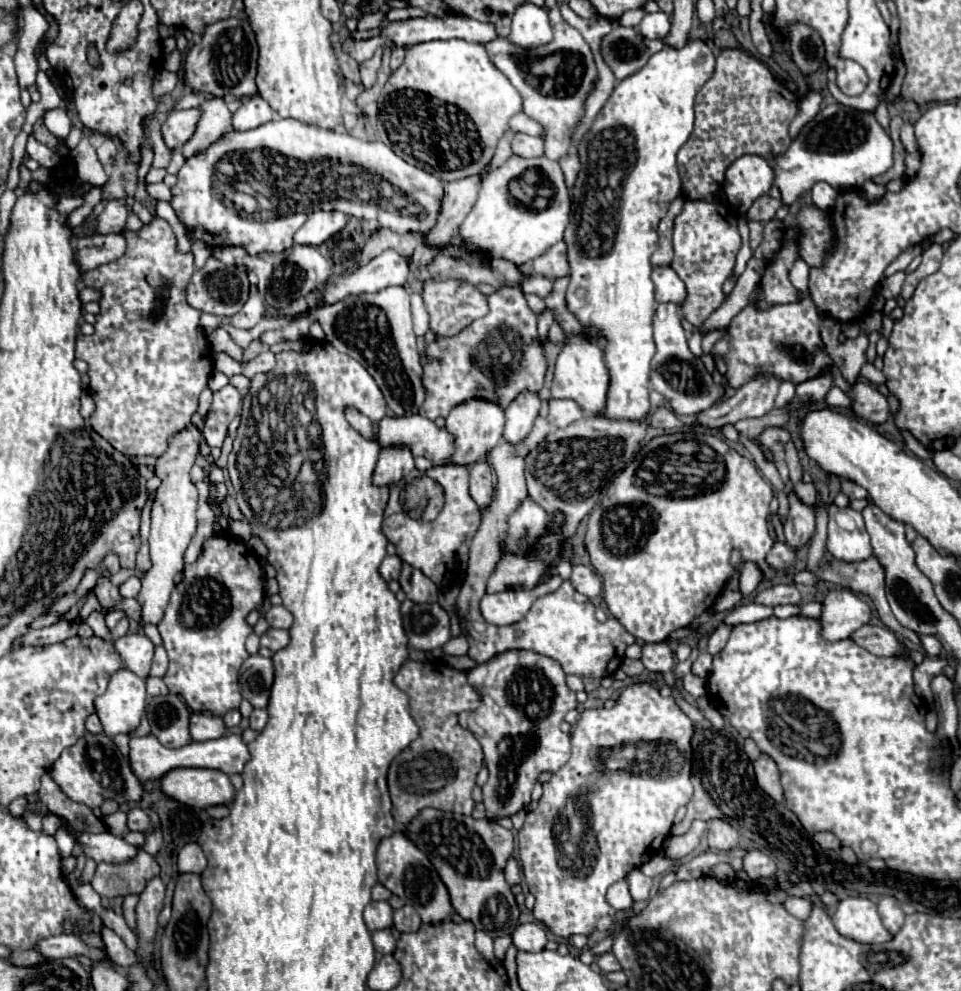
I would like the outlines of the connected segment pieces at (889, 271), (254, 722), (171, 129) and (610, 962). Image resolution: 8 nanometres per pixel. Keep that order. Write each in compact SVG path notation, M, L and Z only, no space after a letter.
M916 245L914 247L908 248L906 251L903 251L898 256L898 258L886 268L884 272L885 276L889 277L898 271L905 271L905 269L909 266L915 256L922 253L923 247L921 245Z
M254 709L250 715L250 727L256 731L262 731L268 721L268 711L266 709Z
M184 109L170 113L162 125L162 139L168 145L168 149L182 147L194 135L198 119L200 109Z
M604 953L596 963L600 965L602 973L612 973L612 971L620 971L622 969L620 963L618 963L618 959L612 953Z

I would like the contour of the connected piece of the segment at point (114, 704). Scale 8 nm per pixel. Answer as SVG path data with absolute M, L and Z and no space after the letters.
M120 669L108 681L106 693L96 697L94 705L108 737L130 733L140 725L144 715L146 681L130 669Z

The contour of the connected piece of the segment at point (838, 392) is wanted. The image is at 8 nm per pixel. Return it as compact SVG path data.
M832 387L826 395L826 405L830 407L848 407L850 405L850 399L846 397L846 393L840 389L840 387Z

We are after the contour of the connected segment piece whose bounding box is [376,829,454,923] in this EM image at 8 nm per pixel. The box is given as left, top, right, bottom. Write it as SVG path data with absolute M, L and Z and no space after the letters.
M402 829L392 833L390 837L382 839L376 851L376 865L378 865L378 879L380 883L390 889L394 895L404 899L410 907L418 911L422 923L440 923L452 915L452 903L444 883L440 881L436 869L432 867L430 859L406 837Z

